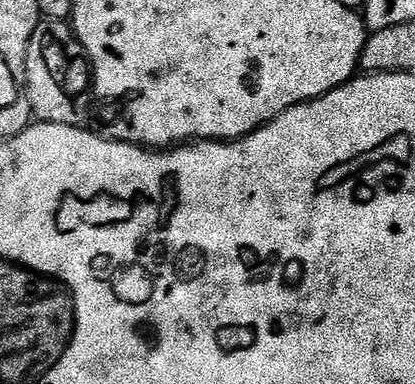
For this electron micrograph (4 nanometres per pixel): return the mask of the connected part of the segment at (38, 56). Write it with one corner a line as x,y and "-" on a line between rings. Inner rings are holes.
42,19
31,35
25,60
23,93
37,121
84,126
91,113
91,66
69,21

